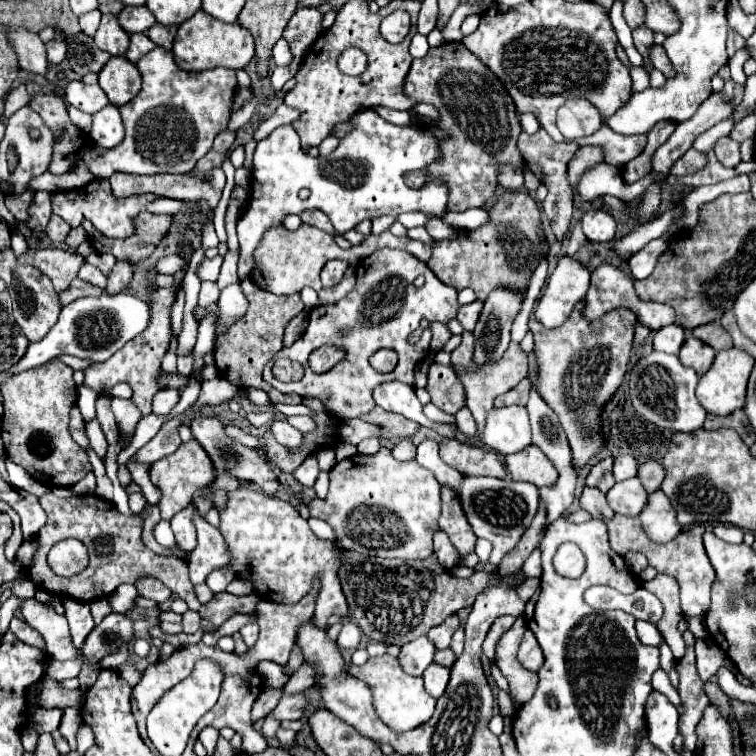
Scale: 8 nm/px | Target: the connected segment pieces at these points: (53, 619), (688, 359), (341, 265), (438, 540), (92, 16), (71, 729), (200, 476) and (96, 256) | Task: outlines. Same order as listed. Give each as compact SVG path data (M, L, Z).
M25 599L21 605L23 619L35 627L47 643L65 643L69 639L67 631L67 619L65 615L57 615L49 605L37 601L37 599Z
M689 335L679 351L679 359L683 365L689 365L697 371L697 375L701 377L703 373L709 371L709 367L713 365L715 359L715 349L709 347L707 343L703 343L701 339Z
M339 259L327 261L325 267L323 267L323 271L321 271L323 287L335 287L341 281L341 277L343 277L343 273L345 273L347 267L349 267L347 261L339 261Z
M437 531L435 533L435 555L439 559L439 563L445 569L451 569L455 565L467 565L467 567L475 567L479 563L475 551L471 551L467 557L461 557L459 551L455 549L455 545L449 541L445 531Z
M91 11L87 15L81 15L79 17L79 25L81 25L81 31L89 37L95 35L97 27L99 27L99 19L101 19L101 11Z
M72 707L64 709L61 725L59 725L58 730L61 731L61 735L67 739L67 743L69 743L71 749L77 747L75 735L77 735L77 729L79 729L81 723L83 723L83 721L81 721L81 711L79 709Z
M187 441L187 443L181 443L181 447L155 461L151 465L151 481L161 489L161 501L159 501L159 509L161 509L161 517L165 521L171 521L175 513L183 511L185 507L191 505L191 499L193 499L193 493L197 489L203 489L203 487L209 487L215 479L215 469L211 467L211 459L207 459L207 453L203 451L203 447L197 445L197 441Z
M91 253L91 255L87 255L85 257L85 261L87 263L91 263L91 265L95 265L101 273L105 273L105 275L109 275L109 271L111 271L111 265L115 265L115 257L113 255L101 255L101 253Z

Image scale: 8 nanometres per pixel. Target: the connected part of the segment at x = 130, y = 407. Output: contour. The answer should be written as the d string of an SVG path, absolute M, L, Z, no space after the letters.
M111 397L111 411L115 415L117 427L121 435L133 435L135 427L141 419L141 411L137 409L137 405L131 399L119 399L119 397Z

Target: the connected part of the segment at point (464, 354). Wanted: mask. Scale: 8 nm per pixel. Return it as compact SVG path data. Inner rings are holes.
M465 331L463 333L463 343L451 353L451 367L455 367L455 371L459 373L459 379L465 385L465 393L467 393L467 407L471 409L475 421L477 421L477 429L483 429L485 423L485 415L487 411L493 407L495 397L507 393L509 389L513 389L521 379L527 377L527 357L525 353L519 349L517 343L511 343L509 349L503 353L503 357L497 363L491 365L483 365L479 367L473 361L473 333Z

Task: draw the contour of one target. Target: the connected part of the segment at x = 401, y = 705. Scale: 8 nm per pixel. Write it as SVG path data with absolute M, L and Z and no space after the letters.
M391 655L369 657L365 665L347 665L347 673L355 679L365 681L373 691L373 705L383 723L387 723L393 731L411 731L423 723L427 723L435 711L435 699L425 691L423 677L411 677L399 665L399 661Z

